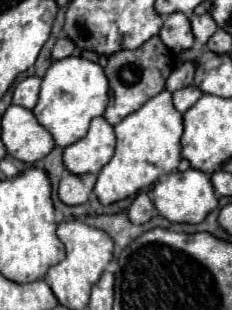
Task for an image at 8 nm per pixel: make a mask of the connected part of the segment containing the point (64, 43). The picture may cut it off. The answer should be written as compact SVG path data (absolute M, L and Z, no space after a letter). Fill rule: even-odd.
M60 37L56 43L54 43L54 49L52 49L52 61L58 61L58 59L64 59L64 57L70 57L74 51L74 43L66 37Z

